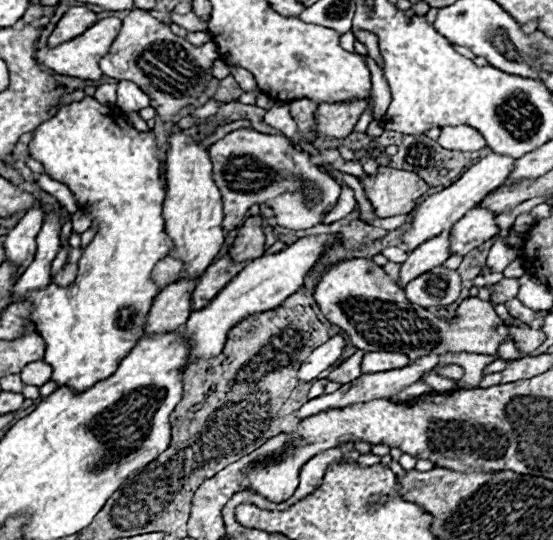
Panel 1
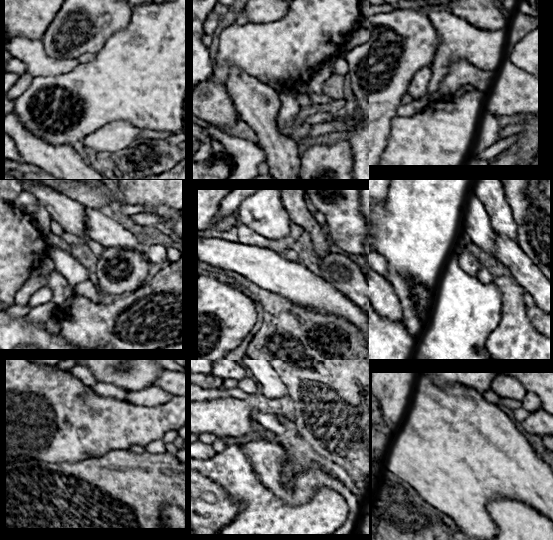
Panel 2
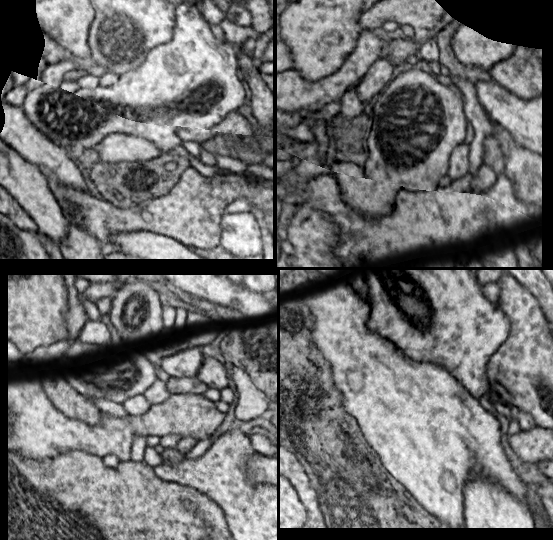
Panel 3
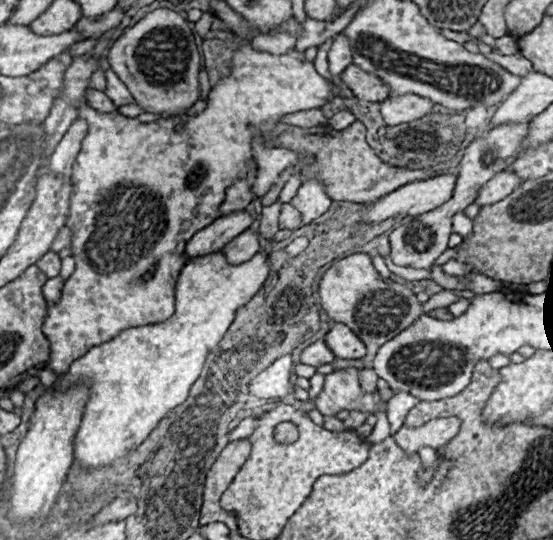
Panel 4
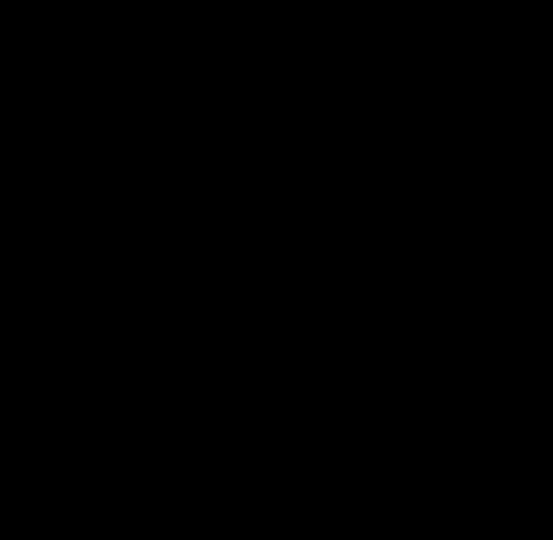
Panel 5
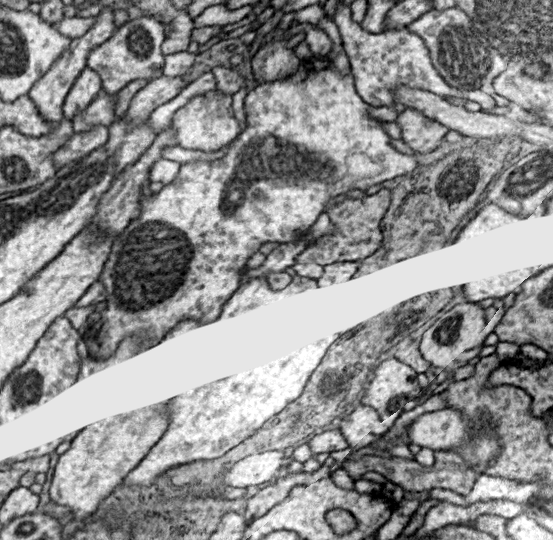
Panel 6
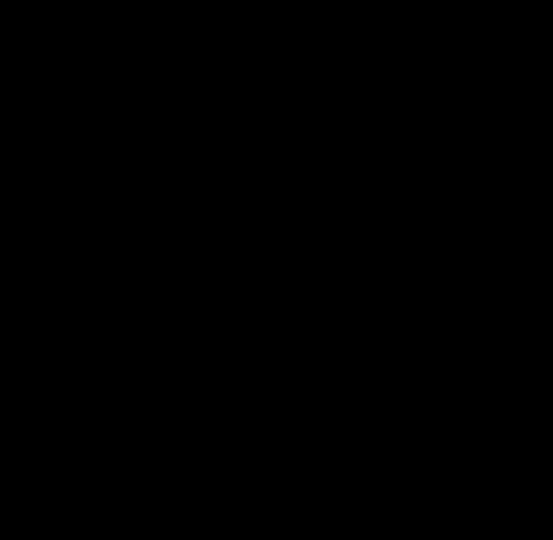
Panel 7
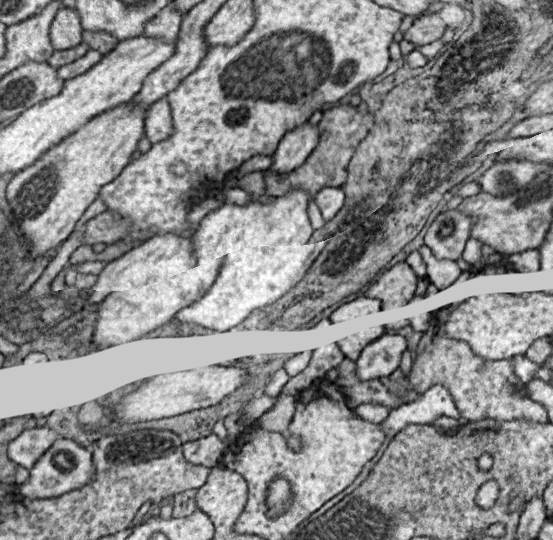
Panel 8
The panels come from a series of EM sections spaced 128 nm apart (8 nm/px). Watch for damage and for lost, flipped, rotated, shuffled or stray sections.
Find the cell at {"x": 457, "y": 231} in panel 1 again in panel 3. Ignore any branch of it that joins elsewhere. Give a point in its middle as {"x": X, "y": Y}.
{"x": 27, "y": 184}

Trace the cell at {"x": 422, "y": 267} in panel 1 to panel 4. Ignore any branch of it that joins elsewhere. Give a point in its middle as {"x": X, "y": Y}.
{"x": 502, "y": 187}

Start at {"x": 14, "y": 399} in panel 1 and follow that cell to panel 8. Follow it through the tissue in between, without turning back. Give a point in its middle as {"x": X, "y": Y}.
{"x": 29, "y": 447}

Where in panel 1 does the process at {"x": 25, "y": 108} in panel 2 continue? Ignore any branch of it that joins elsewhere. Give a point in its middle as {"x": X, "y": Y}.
{"x": 432, "y": 86}

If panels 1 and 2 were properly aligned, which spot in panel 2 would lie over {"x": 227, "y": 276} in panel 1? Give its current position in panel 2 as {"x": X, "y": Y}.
{"x": 353, "y": 290}

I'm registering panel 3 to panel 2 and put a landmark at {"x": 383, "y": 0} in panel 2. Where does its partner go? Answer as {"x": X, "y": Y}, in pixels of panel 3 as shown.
{"x": 430, "y": 61}

